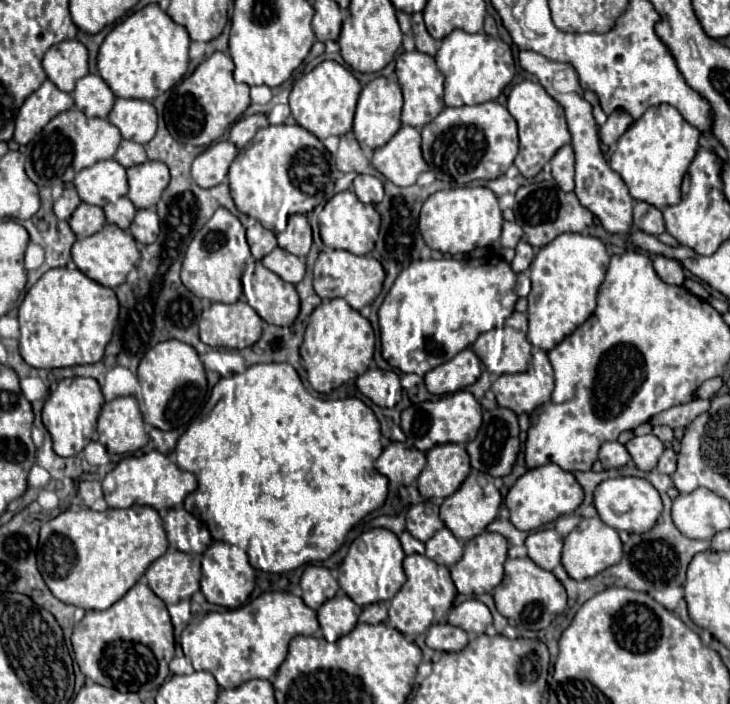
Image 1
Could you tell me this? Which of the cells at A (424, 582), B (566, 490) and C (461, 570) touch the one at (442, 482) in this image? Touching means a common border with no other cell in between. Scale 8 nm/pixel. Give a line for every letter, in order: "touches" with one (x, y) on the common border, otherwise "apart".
A: apart
B: apart
C: apart

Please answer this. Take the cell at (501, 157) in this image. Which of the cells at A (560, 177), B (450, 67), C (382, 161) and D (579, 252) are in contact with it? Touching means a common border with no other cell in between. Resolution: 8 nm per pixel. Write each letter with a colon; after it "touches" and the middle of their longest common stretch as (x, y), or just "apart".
A: apart
B: touches (471, 105)
C: touches (421, 149)
D: apart

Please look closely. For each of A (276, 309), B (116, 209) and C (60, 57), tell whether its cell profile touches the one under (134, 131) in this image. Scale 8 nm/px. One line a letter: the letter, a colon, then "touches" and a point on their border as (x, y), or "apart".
A: apart
B: apart
C: apart

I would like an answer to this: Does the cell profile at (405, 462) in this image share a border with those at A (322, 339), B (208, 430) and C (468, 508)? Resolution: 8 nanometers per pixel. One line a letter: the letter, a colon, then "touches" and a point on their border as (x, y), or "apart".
A: apart
B: touches (376, 468)
C: apart

